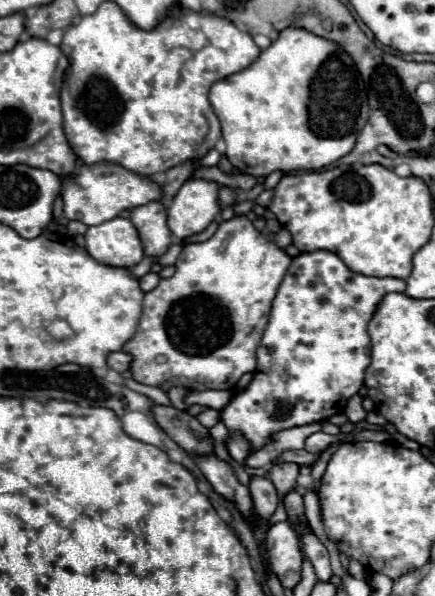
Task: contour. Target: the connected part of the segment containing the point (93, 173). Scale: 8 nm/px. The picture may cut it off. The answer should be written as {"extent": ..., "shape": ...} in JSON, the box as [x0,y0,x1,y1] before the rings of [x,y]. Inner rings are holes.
{"extent":[62,164,160,226],"shape":[[[92,164],[82,166],[76,178],[64,178],[62,184],[64,216],[68,220],[78,220],[86,226],[96,226],[106,220],[116,218],[124,210],[144,206],[160,198],[160,184],[152,178],[138,176],[118,164]]]}

